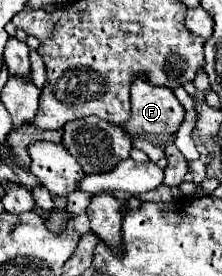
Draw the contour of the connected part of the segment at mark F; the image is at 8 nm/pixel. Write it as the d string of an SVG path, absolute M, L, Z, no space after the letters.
M143 77L133 81L131 117L121 125L129 135L175 135L185 119L185 109L171 89L153 87Z

